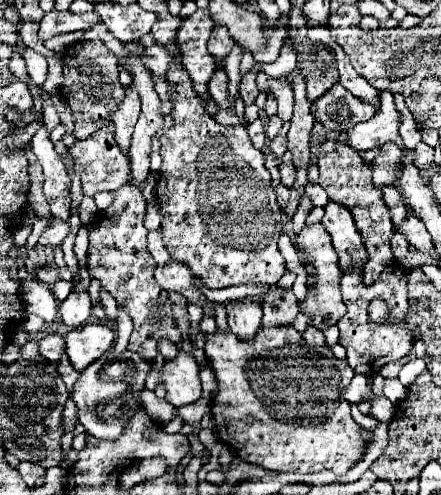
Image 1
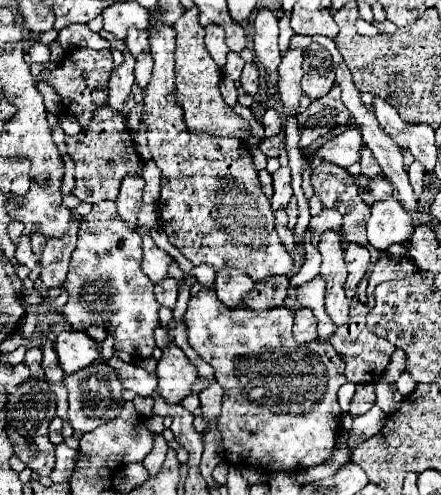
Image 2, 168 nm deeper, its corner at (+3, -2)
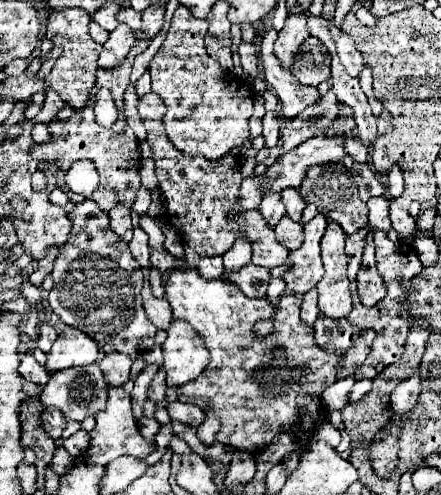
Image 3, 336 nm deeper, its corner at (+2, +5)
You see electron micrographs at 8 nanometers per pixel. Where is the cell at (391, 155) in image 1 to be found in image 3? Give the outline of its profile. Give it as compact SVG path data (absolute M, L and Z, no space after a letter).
M360 138L346 140L346 152L354 158L354 162L368 162L370 158L370 148Z

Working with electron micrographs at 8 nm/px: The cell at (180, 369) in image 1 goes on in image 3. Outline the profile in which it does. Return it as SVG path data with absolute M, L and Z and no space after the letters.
M174 320L168 328L168 340L162 344L164 350L164 372L168 386L182 386L194 378L198 378L206 366L208 356L202 348L202 342L194 332L190 332L188 324L182 320Z

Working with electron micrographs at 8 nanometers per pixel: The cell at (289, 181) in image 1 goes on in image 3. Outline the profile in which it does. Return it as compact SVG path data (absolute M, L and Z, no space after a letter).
M270 190L270 192L264 196L262 204L260 204L260 212L262 212L262 216L264 216L264 220L266 220L268 224L276 226L278 220L282 218L282 214L286 214L286 210L284 210L284 202L282 202L280 194Z

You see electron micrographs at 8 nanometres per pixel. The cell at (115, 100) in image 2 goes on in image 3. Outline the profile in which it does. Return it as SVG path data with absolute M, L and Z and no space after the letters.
M118 24L118 28L114 32L110 32L110 38L106 40L104 50L98 58L100 68L114 70L114 68L122 66L124 60L126 60L126 54L130 52L130 48L134 44L136 44L134 32L126 24Z

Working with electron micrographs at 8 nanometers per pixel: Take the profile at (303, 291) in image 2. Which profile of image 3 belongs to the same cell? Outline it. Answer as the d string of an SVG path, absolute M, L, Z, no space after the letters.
M316 214L306 226L304 226L304 244L290 252L288 260L292 268L282 274L286 280L288 290L296 294L304 294L310 288L316 288L316 284L322 280L324 264L320 258L320 240L324 236L328 218L324 214Z

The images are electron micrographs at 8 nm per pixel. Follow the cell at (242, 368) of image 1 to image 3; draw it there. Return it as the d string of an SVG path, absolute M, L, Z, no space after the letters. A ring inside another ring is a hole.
M196 270L170 272L164 288L174 320L188 322L210 352L210 364L204 374L180 388L180 402L192 402L202 408L212 400L222 420L216 436L218 442L254 456L284 432L296 442L314 438L326 440L332 448L340 444L340 432L326 422L326 408L320 394L338 378L352 376L362 366L374 332L366 330L342 355L316 344L314 328L302 324L298 316L302 302L298 294L280 296L276 304L270 304L266 298L248 298L230 280L206 280ZM264 320L272 320L274 330L260 338L254 326ZM292 372L298 372L298 376L292 376Z

